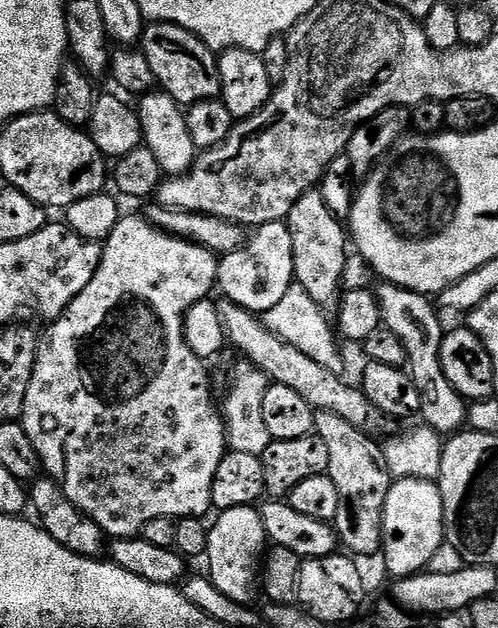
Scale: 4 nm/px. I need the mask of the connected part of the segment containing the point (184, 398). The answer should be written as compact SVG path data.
M128 215L121 216L120 221L114 227L114 231L108 236L108 240L103 242L102 248L104 254L98 263L98 271L94 271L94 279L90 279L89 286L86 291L82 291L75 297L74 300L68 304L68 309L55 321L51 322L48 333L48 338L43 338L42 344L38 352L36 352L36 362L34 363L34 375L30 379L30 387L26 391L26 403L24 404L24 416L22 424L26 435L30 435L30 443L34 447L34 451L38 451L40 456L40 463L43 472L49 478L58 479L66 495L66 499L74 507L78 507L78 511L82 511L94 523L98 523L98 527L105 535L112 539L119 539L122 537L139 537L143 534L146 523L150 523L150 519L162 519L163 517L170 517L179 519L182 517L198 517L203 518L204 512L209 512L212 509L212 488L214 487L214 475L218 472L218 463L224 458L225 452L228 449L228 435L224 428L224 419L221 410L218 408L218 401L212 398L212 381L208 378L208 369L205 362L198 355L194 355L194 351L190 351L190 347L184 338L184 316L190 311L190 307L194 307L194 303L205 300L209 296L211 289L215 290L218 285L218 257L217 254L212 253L209 249L203 249L201 245L194 244L193 241L183 241L181 237L171 237L168 233L161 233L151 223L149 223L147 216L140 215L140 217L128 217Z

